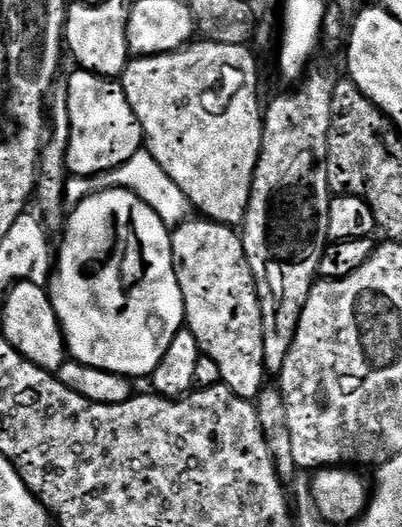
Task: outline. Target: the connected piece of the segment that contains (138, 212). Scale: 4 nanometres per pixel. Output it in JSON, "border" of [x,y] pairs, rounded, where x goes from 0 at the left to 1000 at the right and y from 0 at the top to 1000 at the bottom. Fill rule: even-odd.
{"border":[[[308,357],[241,361],[226,372],[214,372],[206,383],[187,389],[177,400],[167,404],[164,423],[154,433],[159,457],[149,463],[149,488],[144,484],[137,488],[134,514],[114,539],[114,552],[122,565],[129,567],[129,586],[159,632],[167,674],[187,689],[211,691],[226,698],[251,698],[296,713],[376,715],[393,687],[403,687],[403,672],[413,672],[423,649],[433,649],[433,634],[443,634],[460,620],[453,550],[443,543],[443,528],[433,520],[433,505],[428,503],[428,442],[420,427],[408,425],[403,414],[393,414],[393,406],[383,406],[383,398],[373,398],[373,391],[363,391],[363,383],[353,383],[353,376],[343,376],[328,364],[316,364]]]}

